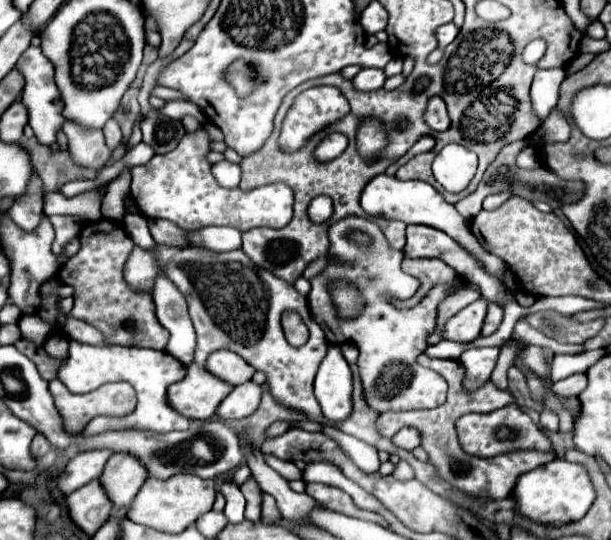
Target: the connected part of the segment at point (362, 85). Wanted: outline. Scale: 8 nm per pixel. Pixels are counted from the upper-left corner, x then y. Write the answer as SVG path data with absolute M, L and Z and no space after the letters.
M362 69L352 81L358 91L374 91L384 85L386 75L382 69Z

